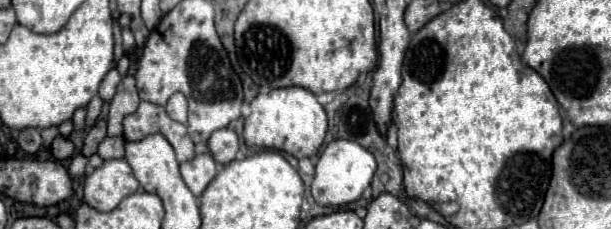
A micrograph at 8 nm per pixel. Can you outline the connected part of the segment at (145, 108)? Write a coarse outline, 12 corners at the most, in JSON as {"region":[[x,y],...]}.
{"region":[[141,101],[125,117],[123,137],[139,141],[165,135],[179,163],[195,157],[187,127],[165,107]]}

